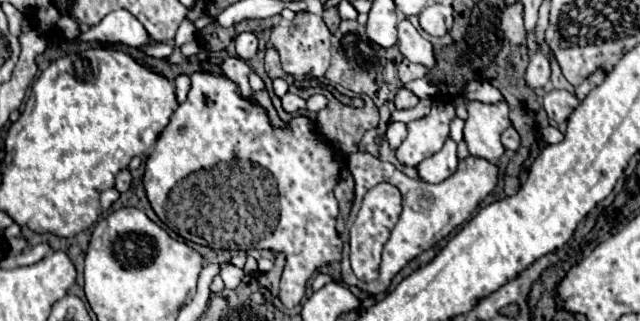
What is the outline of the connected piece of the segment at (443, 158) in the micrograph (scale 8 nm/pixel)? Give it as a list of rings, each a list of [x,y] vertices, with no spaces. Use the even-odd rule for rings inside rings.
[[[448,137],[444,147],[432,155],[430,159],[422,161],[422,165],[418,165],[418,175],[428,181],[428,183],[440,183],[444,179],[448,179],[458,167],[458,159],[456,159],[456,143]]]

